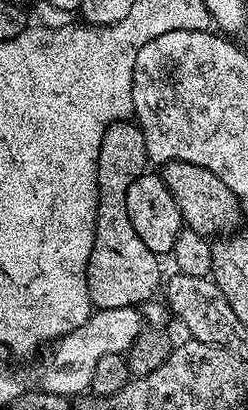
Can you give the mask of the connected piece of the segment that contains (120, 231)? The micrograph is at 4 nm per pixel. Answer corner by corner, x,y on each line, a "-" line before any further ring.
133,120
115,121
104,131
104,139
100,143
100,155
98,156
98,210
96,211
96,231
92,243
92,255
88,259
88,267
84,279
88,283
88,295
91,306
99,309
119,309
120,307
145,306
155,300
154,292
159,292
163,284
162,269
158,266
159,254
148,251
136,235
136,227
132,227
132,219
128,219
126,204
128,203
128,187
140,176
147,172
146,148
144,147
144,135
142,129

